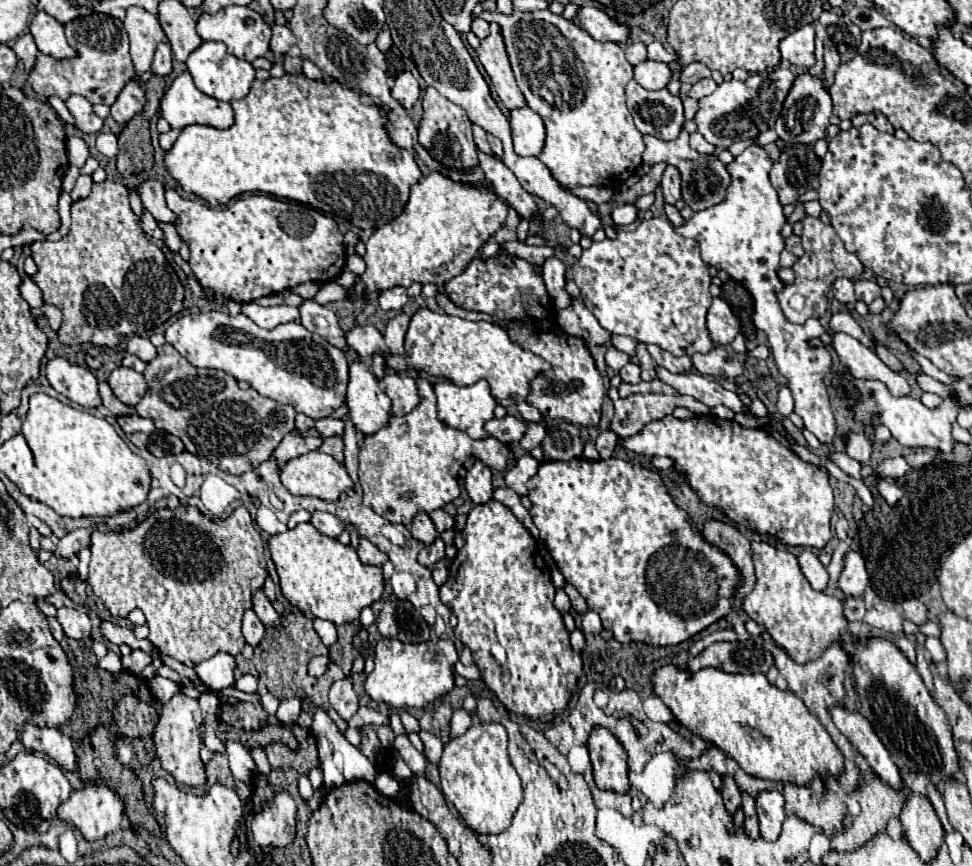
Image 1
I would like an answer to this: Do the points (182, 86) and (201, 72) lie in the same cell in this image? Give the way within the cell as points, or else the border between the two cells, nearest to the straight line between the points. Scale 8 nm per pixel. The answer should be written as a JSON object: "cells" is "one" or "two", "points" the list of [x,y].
{"cells":"two","points":[[188,71],[192,75],[198,90],[201,90],[204,94],[209,94],[212,98],[231,103]]}

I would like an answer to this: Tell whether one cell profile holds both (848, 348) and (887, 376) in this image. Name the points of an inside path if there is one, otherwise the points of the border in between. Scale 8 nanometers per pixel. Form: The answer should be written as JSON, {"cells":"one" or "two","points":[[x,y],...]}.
{"cells":"one","points":[[867,362]]}

